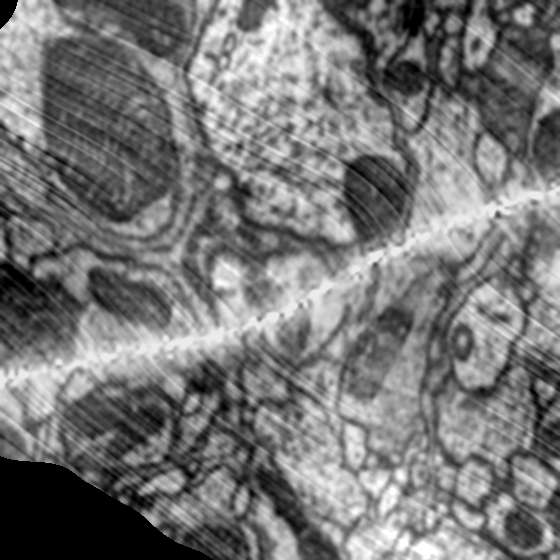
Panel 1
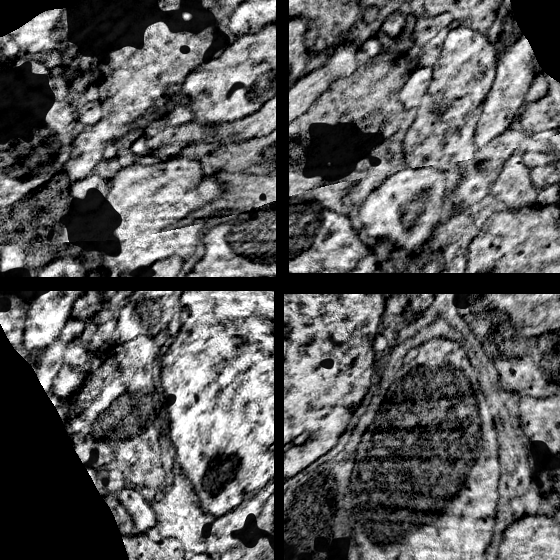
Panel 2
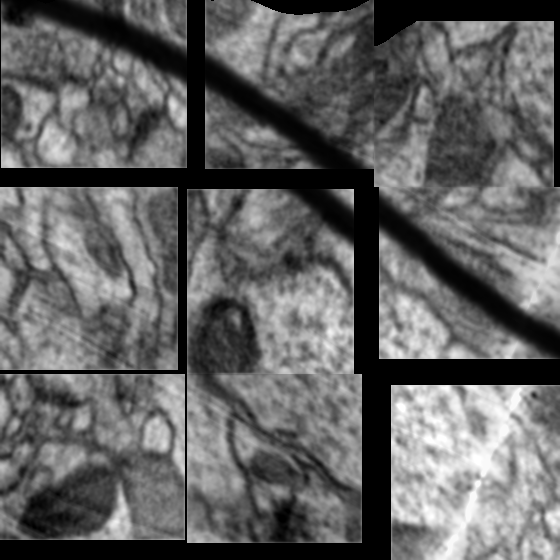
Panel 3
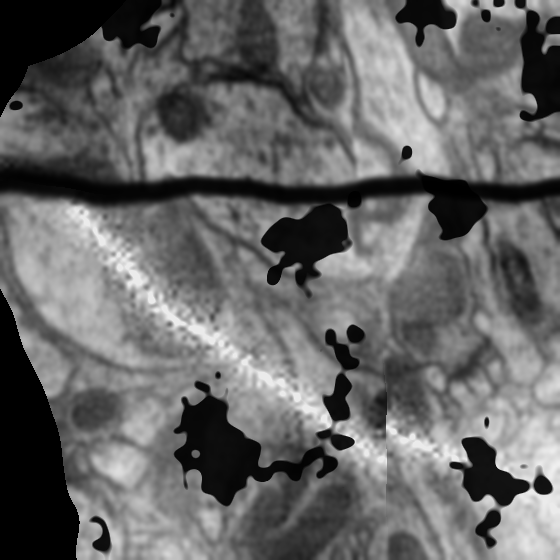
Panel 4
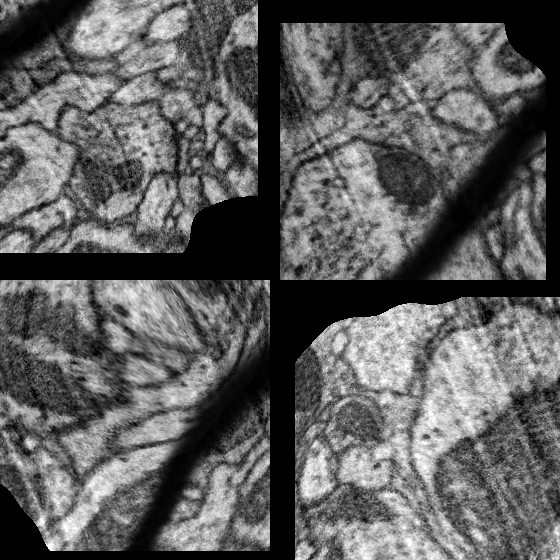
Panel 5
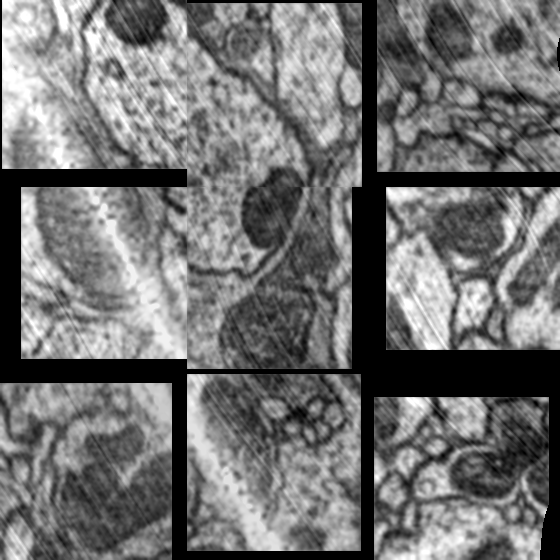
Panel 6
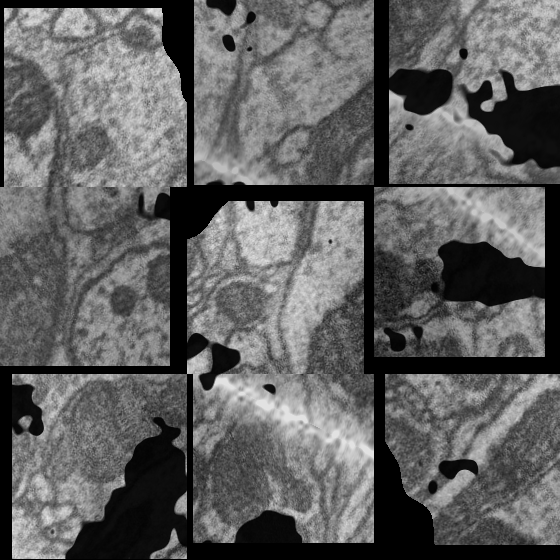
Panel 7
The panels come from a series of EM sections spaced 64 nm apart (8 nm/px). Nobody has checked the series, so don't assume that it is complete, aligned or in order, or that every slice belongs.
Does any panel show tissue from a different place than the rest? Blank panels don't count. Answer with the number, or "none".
none

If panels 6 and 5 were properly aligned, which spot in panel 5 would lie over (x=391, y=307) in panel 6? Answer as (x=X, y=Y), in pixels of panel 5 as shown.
(x=5, y=158)

